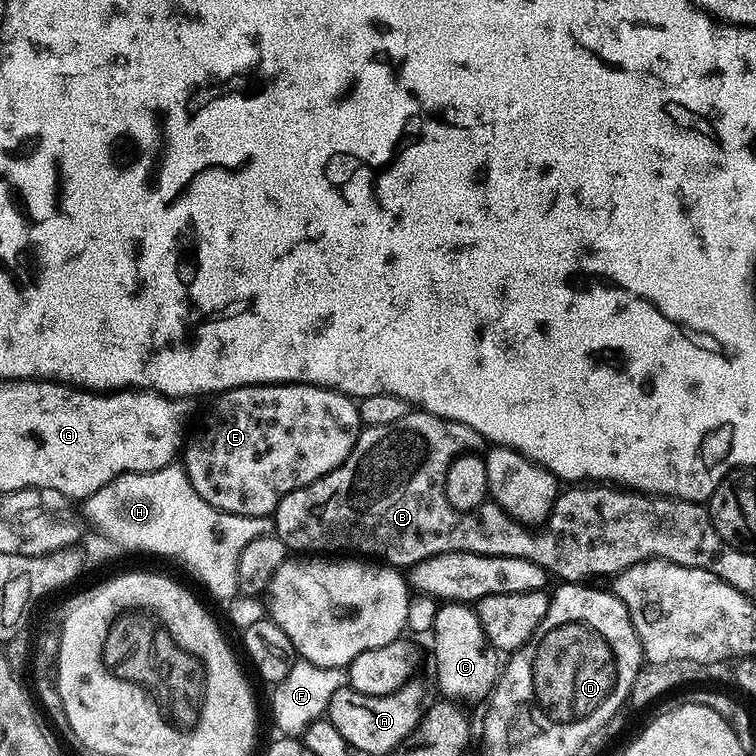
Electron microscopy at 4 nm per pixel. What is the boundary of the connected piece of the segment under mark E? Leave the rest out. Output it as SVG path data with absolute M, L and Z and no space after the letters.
M245 384L242 388L231 388L228 392L219 393L213 400L216 401L209 406L208 413L205 414L204 421L200 424L200 429L192 437L189 435L187 437L188 444L186 440L183 445L182 463L194 490L198 490L198 494L202 494L202 498L206 498L206 502L210 502L210 506L230 514L272 516L282 502L282 498L286 498L286 494L333 472L350 454L350 450L355 446L356 439L360 437L362 431L360 409L353 397L330 388L317 388L314 384Z

